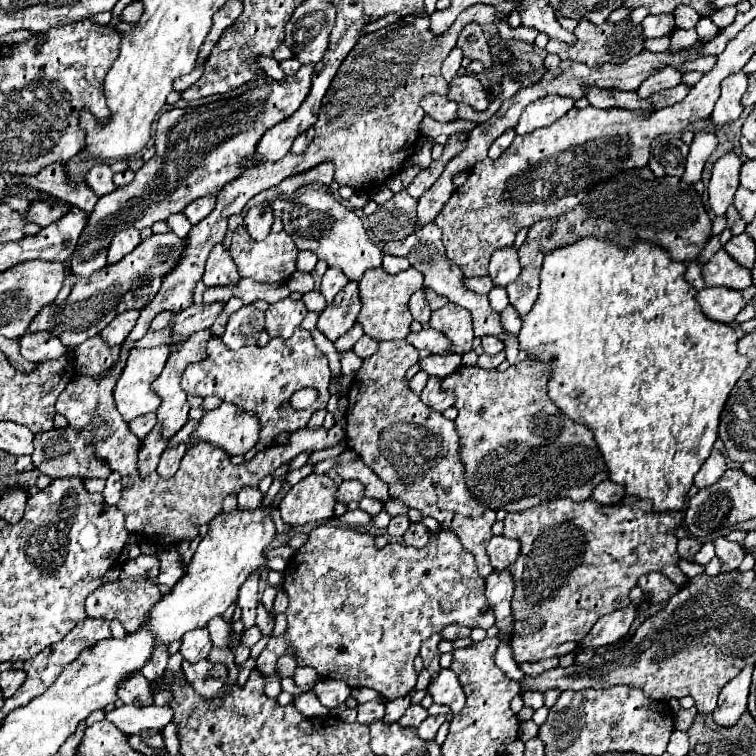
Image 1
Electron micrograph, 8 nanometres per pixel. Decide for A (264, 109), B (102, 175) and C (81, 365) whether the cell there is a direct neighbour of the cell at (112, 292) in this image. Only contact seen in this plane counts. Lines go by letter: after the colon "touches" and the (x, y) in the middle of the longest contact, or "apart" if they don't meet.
A: touches (92, 273)
B: apart
C: touches (85, 340)

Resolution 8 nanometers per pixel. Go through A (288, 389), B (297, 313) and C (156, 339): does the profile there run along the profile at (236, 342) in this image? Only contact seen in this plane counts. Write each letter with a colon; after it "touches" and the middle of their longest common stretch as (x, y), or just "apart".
A: touches (235, 349)
B: touches (264, 320)
C: apart

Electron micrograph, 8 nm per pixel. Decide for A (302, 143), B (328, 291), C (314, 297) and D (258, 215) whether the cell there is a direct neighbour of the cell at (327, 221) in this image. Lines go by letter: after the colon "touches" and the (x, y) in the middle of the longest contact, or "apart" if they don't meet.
A: apart
B: touches (341, 271)
C: apart
D: touches (272, 212)

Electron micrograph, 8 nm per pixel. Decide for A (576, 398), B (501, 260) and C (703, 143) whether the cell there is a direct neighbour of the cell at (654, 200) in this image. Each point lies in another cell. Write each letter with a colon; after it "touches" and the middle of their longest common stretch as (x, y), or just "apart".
A: touches (604, 240)
B: touches (519, 270)
C: touches (685, 182)

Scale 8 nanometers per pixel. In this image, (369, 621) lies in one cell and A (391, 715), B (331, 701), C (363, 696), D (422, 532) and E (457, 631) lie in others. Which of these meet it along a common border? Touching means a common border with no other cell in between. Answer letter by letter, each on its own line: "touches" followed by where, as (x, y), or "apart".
A: touches (396, 697)
B: touches (338, 680)
C: touches (371, 689)
D: touches (419, 547)
E: touches (457, 623)

